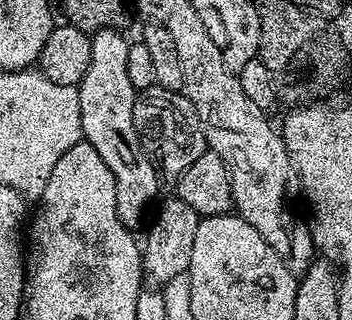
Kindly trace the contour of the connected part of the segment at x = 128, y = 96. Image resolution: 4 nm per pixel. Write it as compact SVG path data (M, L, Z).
M118 29L93 32L91 64L77 89L80 97L82 138L100 153L100 161L104 161L110 175L116 177L118 222L123 223L127 229L138 229L138 226L143 226L152 204L159 198L160 184L156 169L152 169L152 161L148 161L140 145L140 137L136 137L136 125L132 121L136 92L128 77L128 49L131 40L125 39L122 34Z

